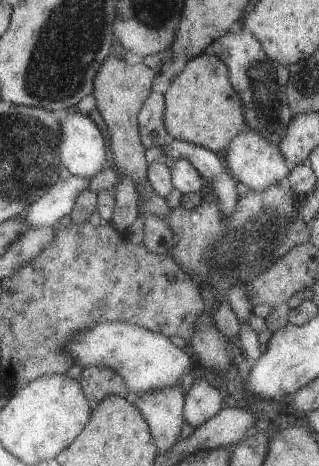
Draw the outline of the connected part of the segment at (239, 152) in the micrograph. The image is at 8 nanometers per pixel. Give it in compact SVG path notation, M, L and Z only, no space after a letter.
M245 130L240 132L226 148L223 158L230 175L240 189L262 191L275 183L280 183L289 172L286 158L276 144L270 143L260 132Z

